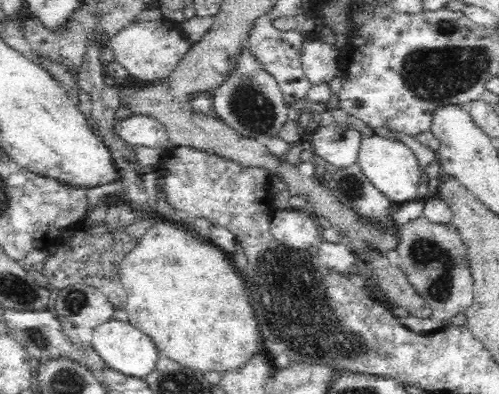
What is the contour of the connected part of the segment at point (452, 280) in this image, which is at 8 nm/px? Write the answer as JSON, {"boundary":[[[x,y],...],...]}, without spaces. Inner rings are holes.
{"boundary":[[[424,215],[400,225],[398,232],[400,241],[396,249],[396,264],[403,268],[415,292],[429,303],[433,311],[431,317],[423,321],[407,316],[400,319],[400,323],[419,334],[436,332],[450,325],[450,319],[454,315],[464,313],[474,302],[466,244],[454,226],[435,224],[428,221]]]}

